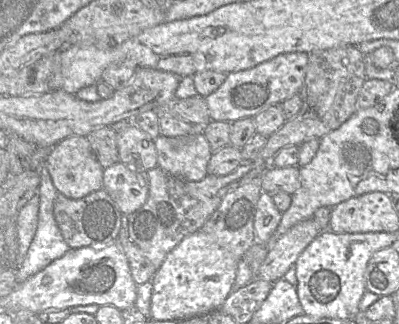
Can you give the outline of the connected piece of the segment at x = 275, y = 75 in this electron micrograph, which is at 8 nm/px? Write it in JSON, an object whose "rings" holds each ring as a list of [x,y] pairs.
{"rings":[[[289,52],[279,54],[270,60],[252,68],[227,73],[224,82],[211,94],[204,97],[211,120],[234,122],[245,117],[254,117],[259,112],[275,103],[300,93],[309,54],[306,52]]]}

